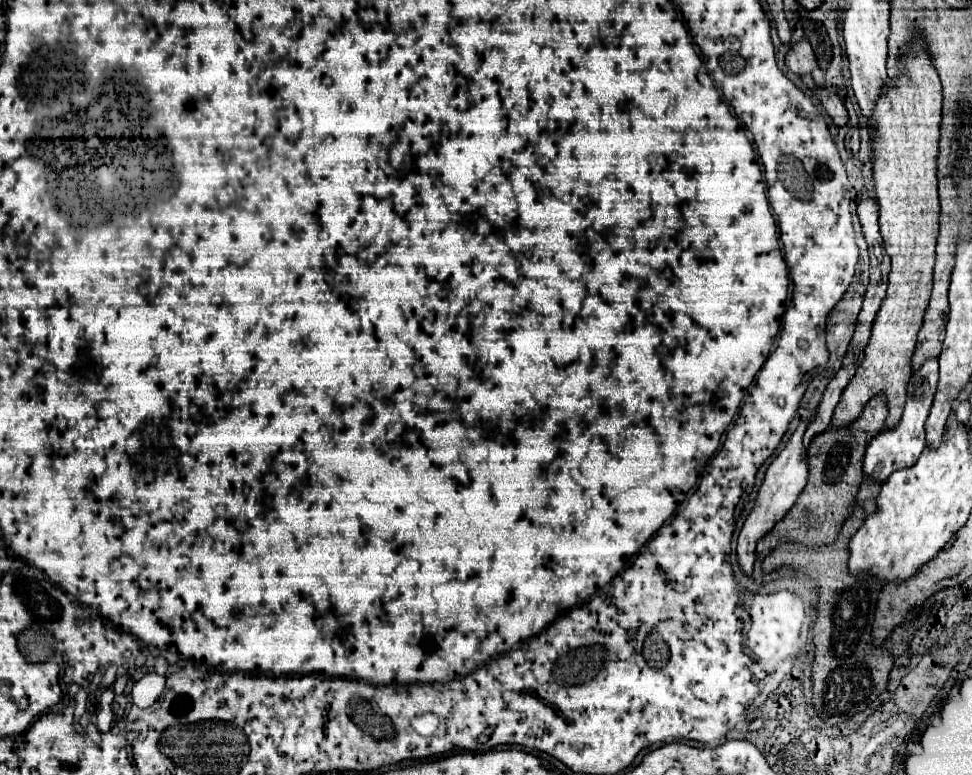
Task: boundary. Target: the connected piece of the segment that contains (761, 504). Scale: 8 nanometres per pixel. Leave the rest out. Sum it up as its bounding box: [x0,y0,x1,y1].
[737,419,809,575]

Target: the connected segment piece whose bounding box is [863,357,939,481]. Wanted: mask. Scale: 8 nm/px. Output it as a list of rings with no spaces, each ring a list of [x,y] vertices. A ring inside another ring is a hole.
[[[933,357],[933,359],[925,361],[921,365],[921,369],[911,375],[909,385],[907,385],[907,403],[905,403],[901,421],[891,429],[883,427],[883,431],[879,431],[871,439],[871,443],[867,447],[867,453],[865,453],[865,463],[863,463],[865,475],[873,475],[873,477],[877,475],[877,479],[883,481],[893,471],[903,469],[903,467],[911,467],[917,461],[923,447],[927,445],[927,441],[925,441],[925,421],[929,417],[929,409],[931,409],[931,403],[933,403],[937,381],[939,381],[939,363],[937,363],[937,357]]]

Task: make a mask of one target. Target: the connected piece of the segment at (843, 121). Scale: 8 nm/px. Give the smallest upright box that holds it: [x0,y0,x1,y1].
[823,93,847,125]

